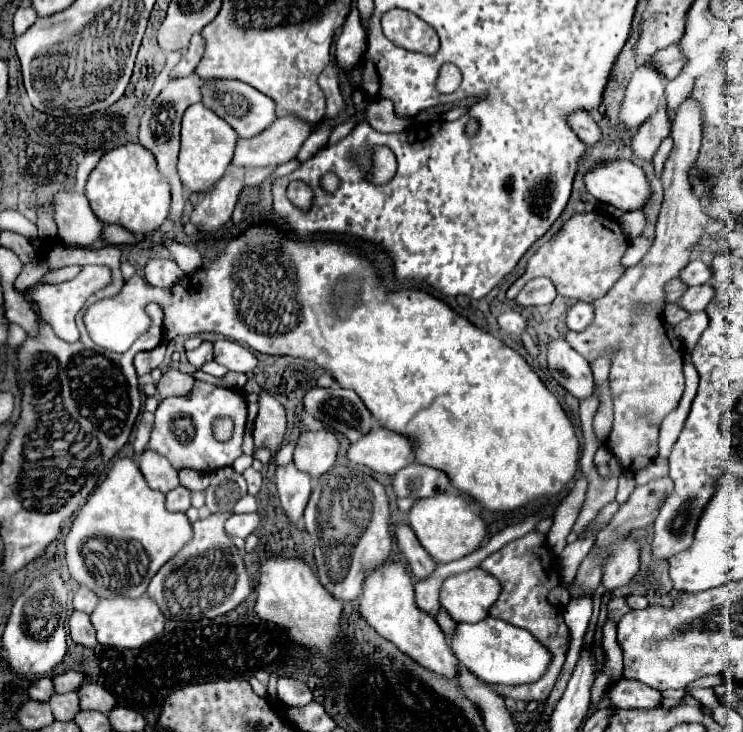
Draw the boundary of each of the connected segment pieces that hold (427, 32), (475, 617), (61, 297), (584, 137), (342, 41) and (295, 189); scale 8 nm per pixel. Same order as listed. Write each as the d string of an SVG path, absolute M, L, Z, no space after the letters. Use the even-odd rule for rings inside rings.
M395 8L386 12L381 18L381 26L385 36L400 48L422 54L434 54L440 48L436 30L407 10Z
M472 568L444 580L440 604L456 622L480 622L498 596L500 582L482 568Z
M84 266L82 272L74 280L68 280L62 284L34 284L34 286L30 286L30 292L26 292L26 294L34 304L38 304L40 318L52 326L52 330L58 338L62 338L66 342L76 342L80 336L78 336L74 316L84 306L86 298L90 294L94 294L98 288L106 286L108 282L110 282L110 270L106 266Z
M588 112L570 114L568 116L568 124L586 146L592 146L592 144L596 144L600 140L600 128L596 126L594 118Z
M354 8L342 28L342 34L336 40L334 58L336 58L338 66L342 68L342 72L352 68L364 56L364 50L366 50L366 34L360 26L358 10Z
M292 182L289 190L289 200L294 206L300 206L302 210L308 210L308 206L312 204L312 189L308 188L304 182Z

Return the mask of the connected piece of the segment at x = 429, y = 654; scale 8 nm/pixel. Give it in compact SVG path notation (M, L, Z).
M392 560L382 562L366 574L362 584L362 594L358 598L362 618L388 642L396 644L404 654L422 664L424 668L454 680L458 676L458 660L450 652L446 636L438 628L436 620L422 612L414 602L414 584L404 564L392 564Z

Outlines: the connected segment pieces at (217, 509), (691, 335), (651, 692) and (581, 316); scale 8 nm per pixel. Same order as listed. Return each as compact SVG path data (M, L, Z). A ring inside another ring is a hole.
M220 468L218 472L210 474L210 486L206 494L206 508L212 514L230 512L234 504L246 494L246 480L232 468Z
M698 312L698 314L690 314L686 320L682 320L680 324L676 324L674 332L684 342L686 348L694 348L706 326L708 326L706 312Z
M624 676L610 692L606 692L606 696L616 708L658 708L662 700L658 690Z
M578 302L568 312L566 324L570 330L586 330L594 320L594 308L588 302Z

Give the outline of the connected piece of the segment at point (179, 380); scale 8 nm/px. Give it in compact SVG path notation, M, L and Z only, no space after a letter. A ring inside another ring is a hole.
M168 370L158 380L156 388L158 388L160 398L166 398L166 396L188 394L192 390L192 384L194 384L194 378L190 374L184 374L180 370Z

